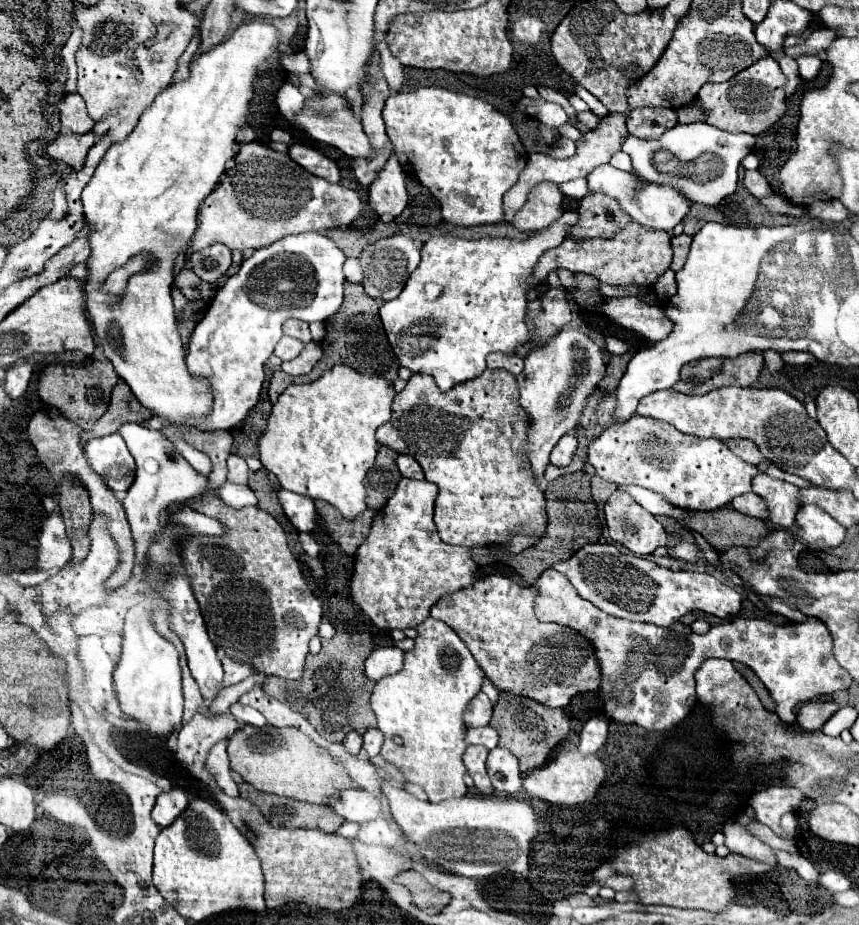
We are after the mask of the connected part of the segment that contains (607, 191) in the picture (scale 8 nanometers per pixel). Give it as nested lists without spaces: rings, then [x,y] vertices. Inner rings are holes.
[[[610,163],[596,167],[588,175],[588,187],[590,187],[592,193],[610,195],[612,199],[616,199],[620,203],[620,209],[624,209],[624,213],[628,213],[634,223],[640,223],[640,225],[644,225],[648,229],[654,229],[654,231],[672,233],[672,229],[686,217],[686,213],[690,211],[690,205],[692,205],[690,199],[684,199],[684,195],[680,195],[680,191],[676,191],[676,187],[648,183],[634,173],[626,173],[626,171],[620,171],[616,167],[612,167]],[[654,217],[658,221],[652,221]]]

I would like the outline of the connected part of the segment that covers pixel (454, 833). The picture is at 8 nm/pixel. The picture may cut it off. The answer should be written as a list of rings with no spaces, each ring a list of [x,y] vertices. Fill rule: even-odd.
[[[380,755],[374,757],[372,763],[378,769],[382,795],[390,803],[394,821],[426,861],[464,877],[490,877],[504,869],[528,873],[530,841],[538,835],[538,821],[528,803],[486,797],[460,797],[442,803],[420,801],[404,789],[406,779],[392,763],[384,761]]]

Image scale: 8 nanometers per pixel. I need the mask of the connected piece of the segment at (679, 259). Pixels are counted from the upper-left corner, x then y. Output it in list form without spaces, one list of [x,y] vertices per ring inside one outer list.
[[[684,233],[680,237],[672,237],[672,249],[674,249],[674,259],[672,259],[672,267],[670,267],[672,271],[678,271],[686,263],[690,243],[692,243],[692,237],[688,237]]]

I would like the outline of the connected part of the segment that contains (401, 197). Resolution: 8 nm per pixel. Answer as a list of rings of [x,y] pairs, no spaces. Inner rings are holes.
[[[392,155],[386,167],[380,171],[378,179],[370,185],[368,203],[378,217],[398,217],[404,207],[408,205],[408,191],[406,191],[406,175]]]

